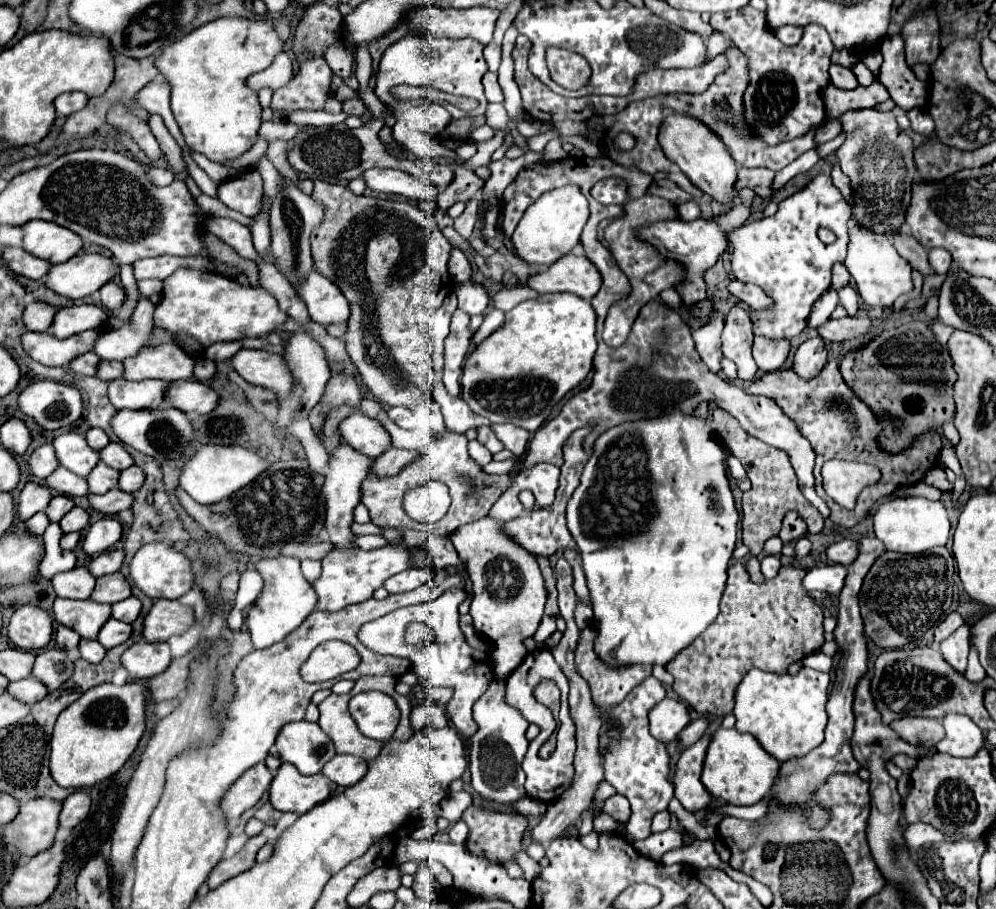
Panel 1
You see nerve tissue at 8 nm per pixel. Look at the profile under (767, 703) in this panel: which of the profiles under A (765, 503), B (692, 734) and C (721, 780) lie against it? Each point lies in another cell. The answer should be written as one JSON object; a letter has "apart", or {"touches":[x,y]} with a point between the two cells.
{"A":"apart","B":"apart","C":{"touches":[758,743]}}

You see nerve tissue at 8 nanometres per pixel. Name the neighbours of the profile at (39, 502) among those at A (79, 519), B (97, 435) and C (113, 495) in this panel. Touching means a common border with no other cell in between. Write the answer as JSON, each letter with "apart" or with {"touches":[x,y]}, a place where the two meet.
{"A":"apart","B":"apart","C":"apart"}

